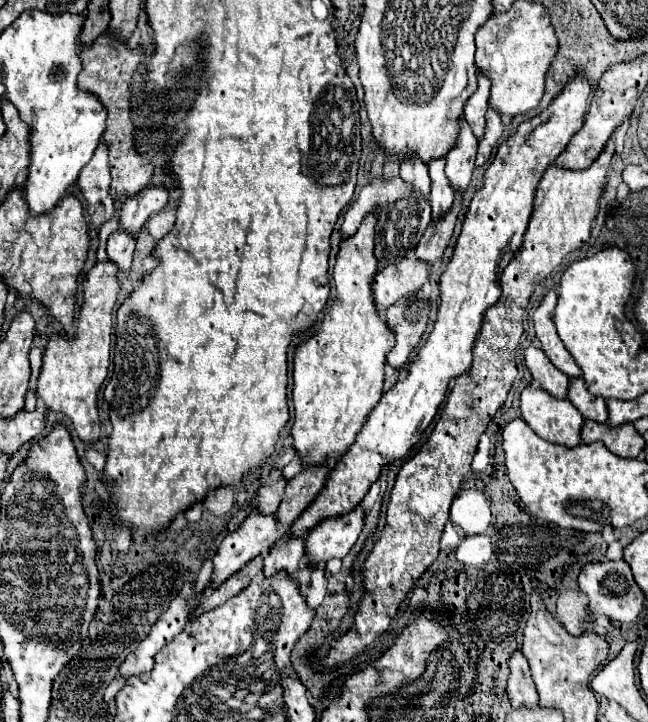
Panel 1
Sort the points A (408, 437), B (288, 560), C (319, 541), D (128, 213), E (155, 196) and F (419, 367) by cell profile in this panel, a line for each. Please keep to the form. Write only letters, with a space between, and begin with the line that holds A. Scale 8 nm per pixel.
A F
B
C
D E

